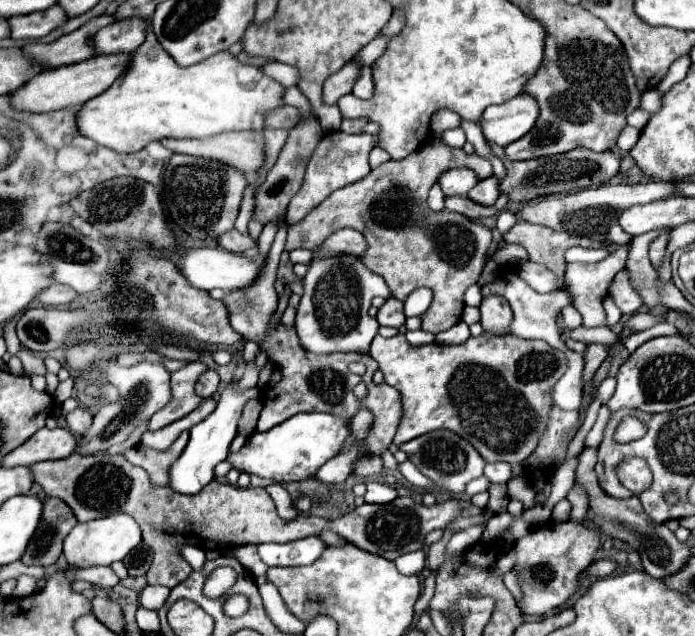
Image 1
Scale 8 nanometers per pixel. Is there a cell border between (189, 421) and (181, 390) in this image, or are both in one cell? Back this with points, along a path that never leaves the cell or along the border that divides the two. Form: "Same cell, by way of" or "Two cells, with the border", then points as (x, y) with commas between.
Two cells, with the border (163, 427), (189, 415), (192, 411), (198, 409), (199, 406), (202, 406), (205, 400)

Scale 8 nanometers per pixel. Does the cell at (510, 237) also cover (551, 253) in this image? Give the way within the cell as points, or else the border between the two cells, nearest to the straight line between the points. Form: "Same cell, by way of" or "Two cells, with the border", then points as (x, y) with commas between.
Same cell, by way of (543, 250)

